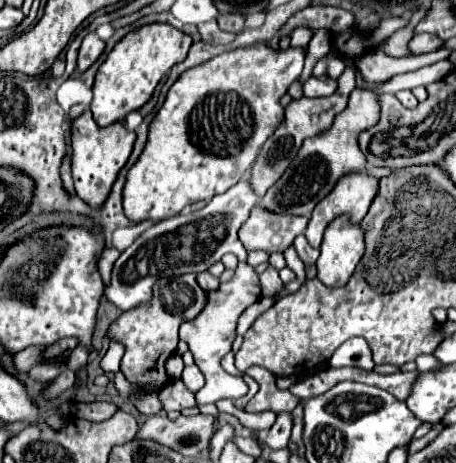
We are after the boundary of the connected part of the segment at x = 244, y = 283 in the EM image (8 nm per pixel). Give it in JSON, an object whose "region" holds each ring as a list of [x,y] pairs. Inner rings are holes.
{"region":[[[239,262],[237,270],[235,270],[235,276],[227,282],[227,284],[221,284],[217,290],[209,290],[207,292],[207,302],[205,302],[205,310],[201,310],[201,314],[197,314],[197,318],[189,320],[189,322],[183,322],[181,324],[181,330],[179,330],[179,340],[187,342],[189,346],[189,352],[193,354],[195,358],[195,364],[199,366],[199,370],[203,372],[205,376],[205,388],[207,392],[203,390],[199,396],[201,398],[207,398],[207,394],[211,394],[209,398],[241,398],[247,394],[247,384],[243,378],[239,376],[231,376],[223,370],[221,366],[221,358],[231,352],[231,344],[237,336],[235,328],[237,328],[237,318],[239,314],[249,308],[253,302],[257,302],[261,296],[261,288],[259,288],[259,276],[255,272],[253,266],[249,266],[247,262]]]}

